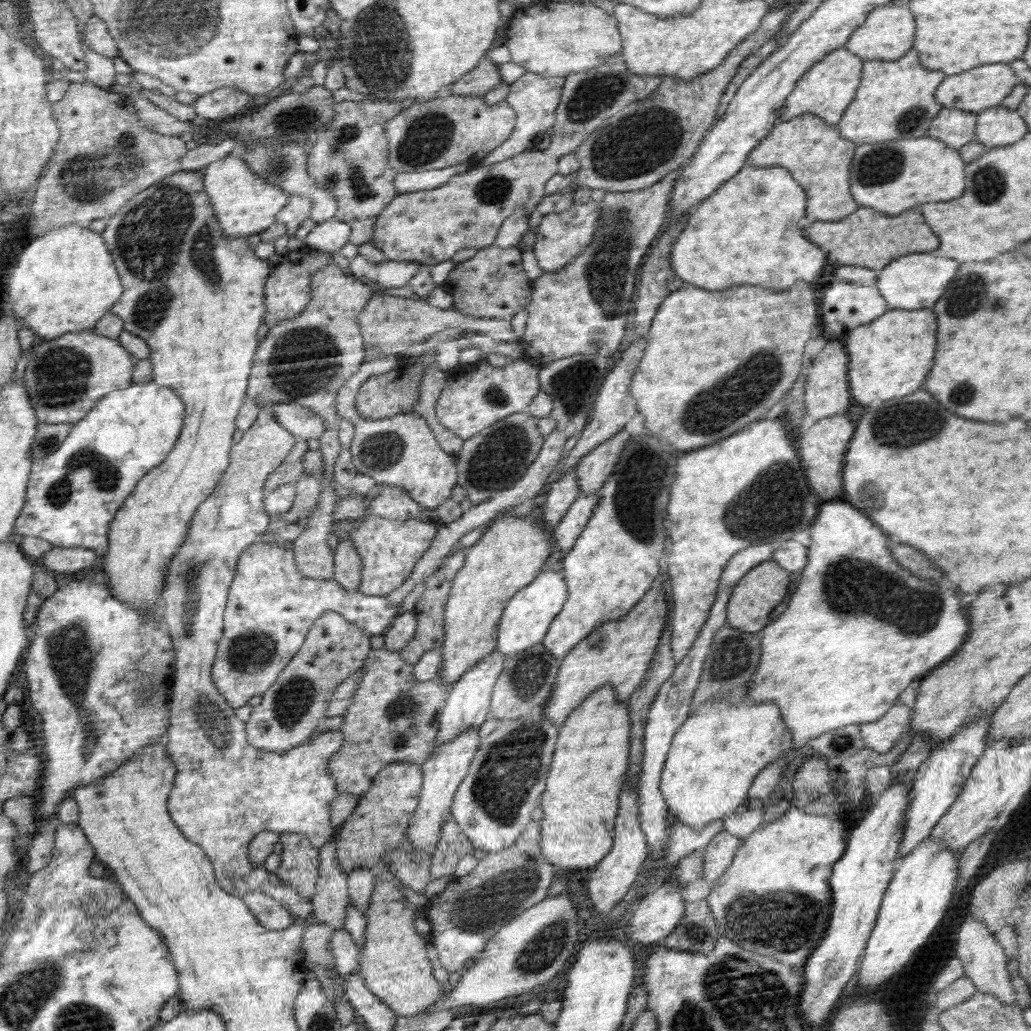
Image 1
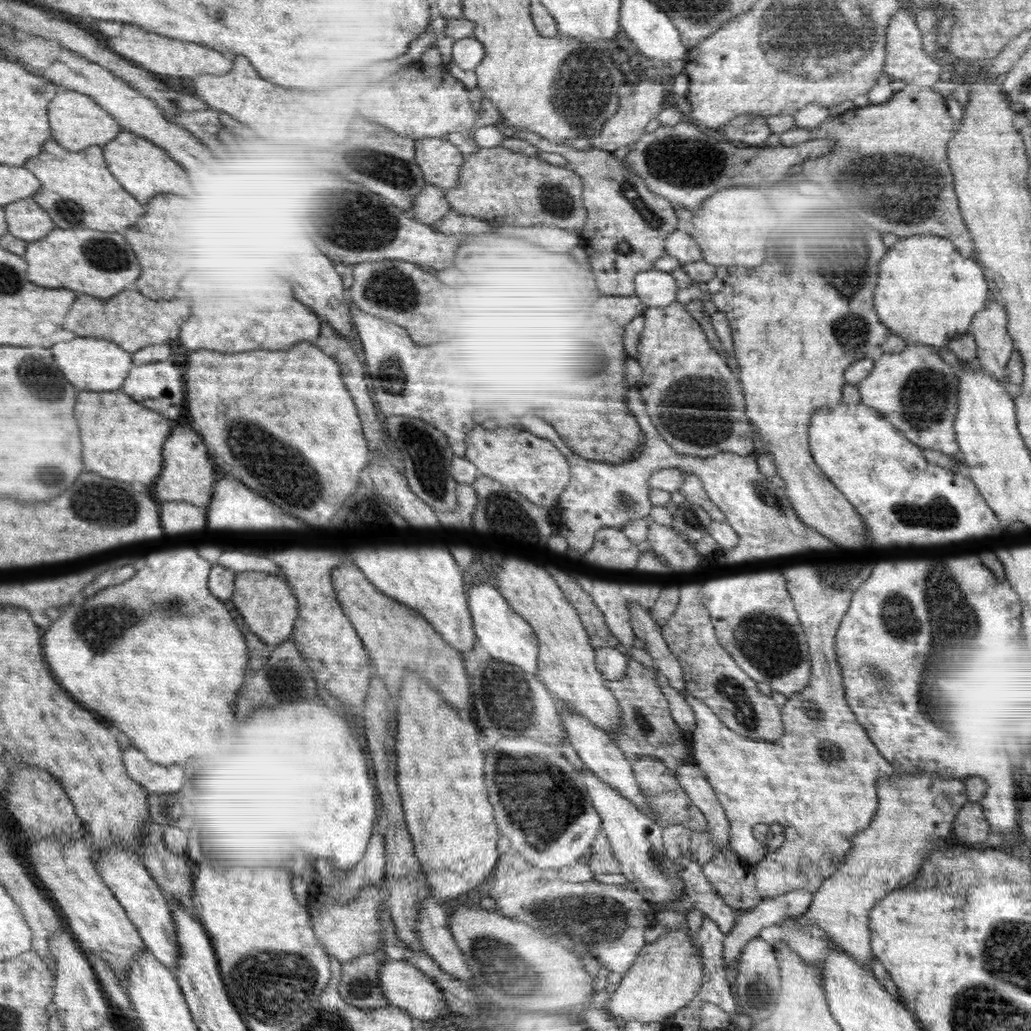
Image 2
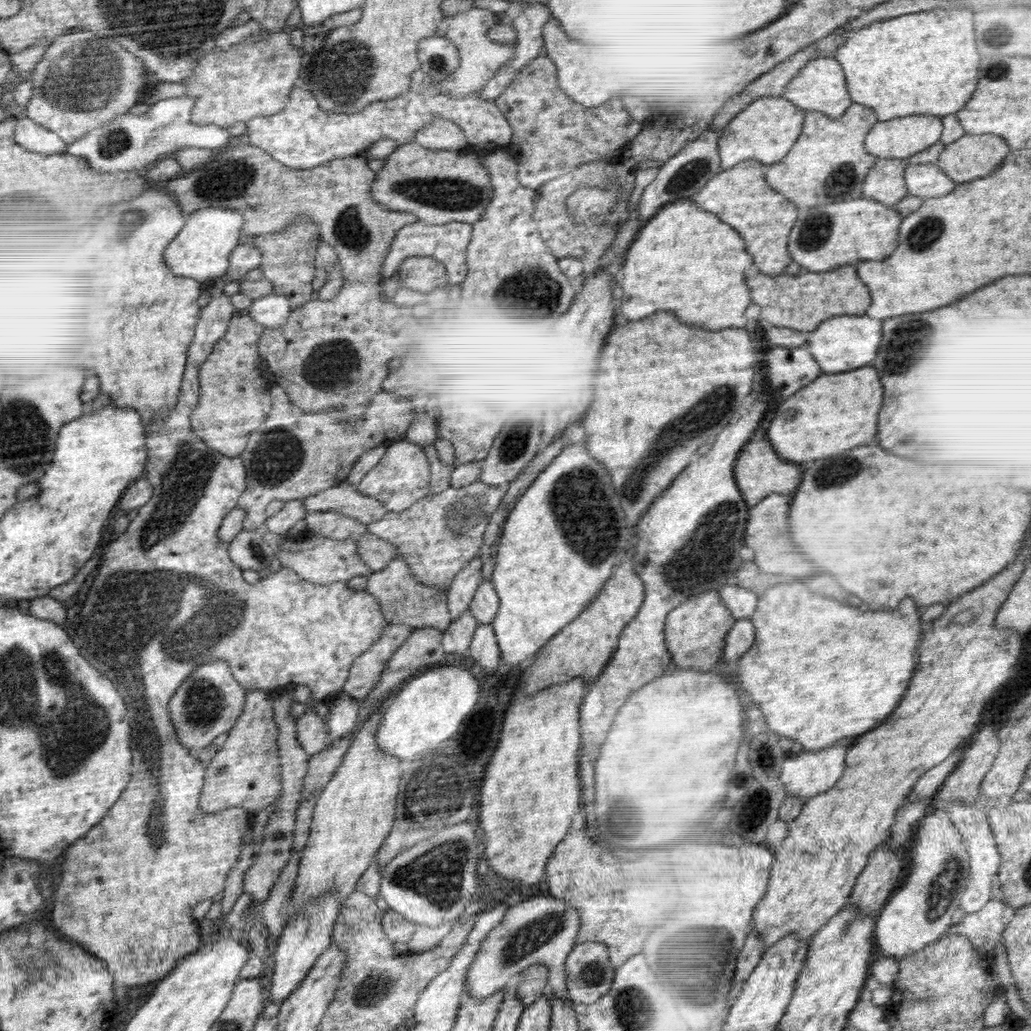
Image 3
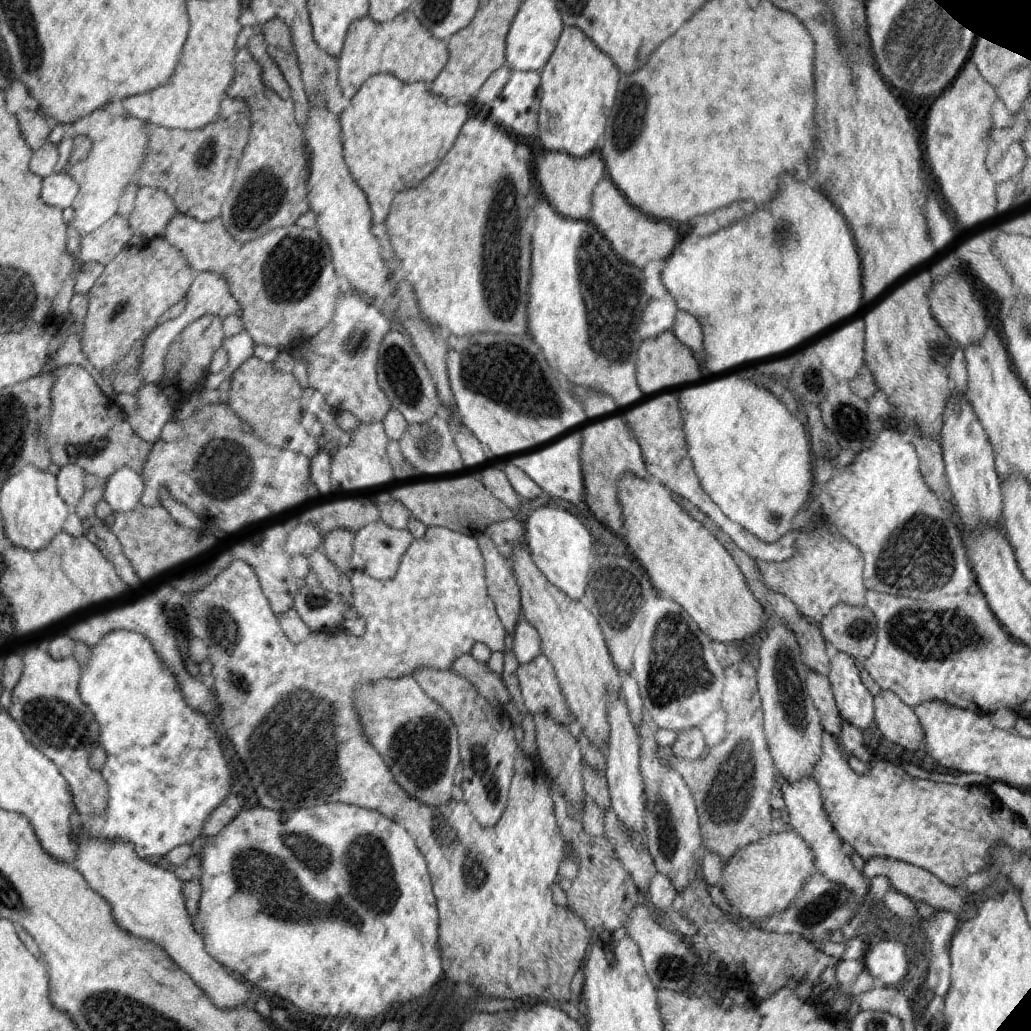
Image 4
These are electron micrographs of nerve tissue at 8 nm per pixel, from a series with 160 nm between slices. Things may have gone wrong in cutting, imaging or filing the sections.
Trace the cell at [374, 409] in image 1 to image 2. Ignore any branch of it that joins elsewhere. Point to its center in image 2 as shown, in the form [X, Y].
[583, 396]

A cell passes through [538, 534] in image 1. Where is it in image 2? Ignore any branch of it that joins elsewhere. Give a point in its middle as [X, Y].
[566, 669]

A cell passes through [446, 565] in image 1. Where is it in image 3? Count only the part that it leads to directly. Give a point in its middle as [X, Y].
[367, 671]

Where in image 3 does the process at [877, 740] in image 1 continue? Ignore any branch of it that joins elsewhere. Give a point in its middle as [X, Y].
[807, 774]

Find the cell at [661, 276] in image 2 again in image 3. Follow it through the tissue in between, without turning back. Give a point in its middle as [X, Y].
[272, 310]

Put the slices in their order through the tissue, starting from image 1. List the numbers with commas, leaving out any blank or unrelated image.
1, 2, 4, 3

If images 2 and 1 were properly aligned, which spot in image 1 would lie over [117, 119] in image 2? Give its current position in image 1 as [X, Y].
[850, 30]

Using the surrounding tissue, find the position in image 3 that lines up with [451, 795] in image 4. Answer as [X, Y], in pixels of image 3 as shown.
[183, 761]

